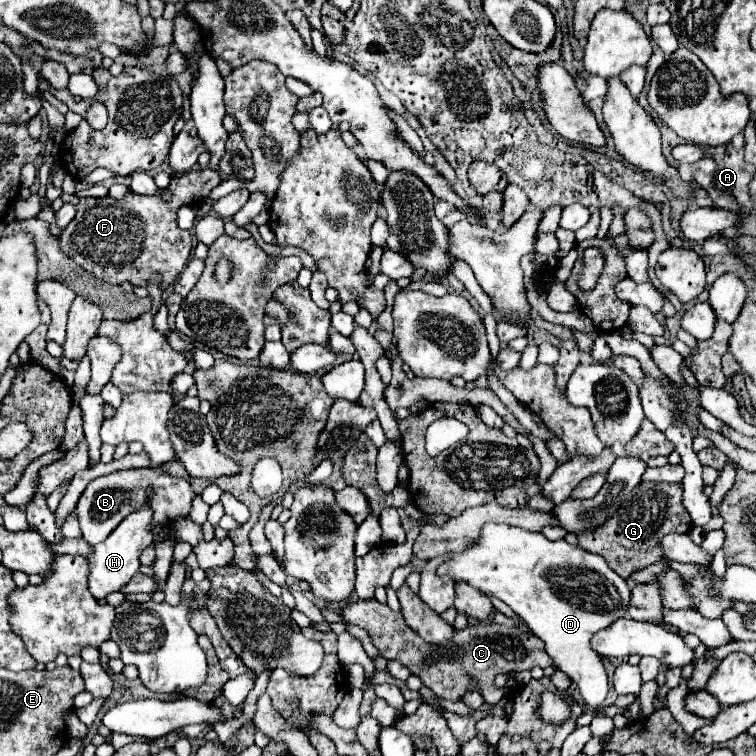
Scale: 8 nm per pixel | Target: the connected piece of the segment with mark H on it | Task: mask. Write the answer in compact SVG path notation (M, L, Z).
M146 502L140 510L128 514L106 542L92 546L92 554L86 558L90 560L90 592L94 598L106 598L106 594L118 592L140 570L140 554L152 544L152 514L150 504Z

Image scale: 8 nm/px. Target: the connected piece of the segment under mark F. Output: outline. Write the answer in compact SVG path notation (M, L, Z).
M212 168L190 170L172 178L172 200L164 202L160 196L138 196L128 192L126 198L80 198L78 214L62 230L60 246L88 272L110 284L132 282L134 286L148 286L152 274L160 274L162 292L176 282L191 257L192 236L188 230L176 226L176 212L180 206L198 206L220 184L220 174Z

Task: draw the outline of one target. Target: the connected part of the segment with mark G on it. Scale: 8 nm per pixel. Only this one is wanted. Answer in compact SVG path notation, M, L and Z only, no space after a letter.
M640 482L628 500L606 520L604 524L578 532L578 544L594 554L602 554L610 568L616 570L620 576L630 580L630 576L658 560L664 558L660 548L660 538L678 532L686 534L692 528L692 520L682 504L682 484L666 484L666 482Z

